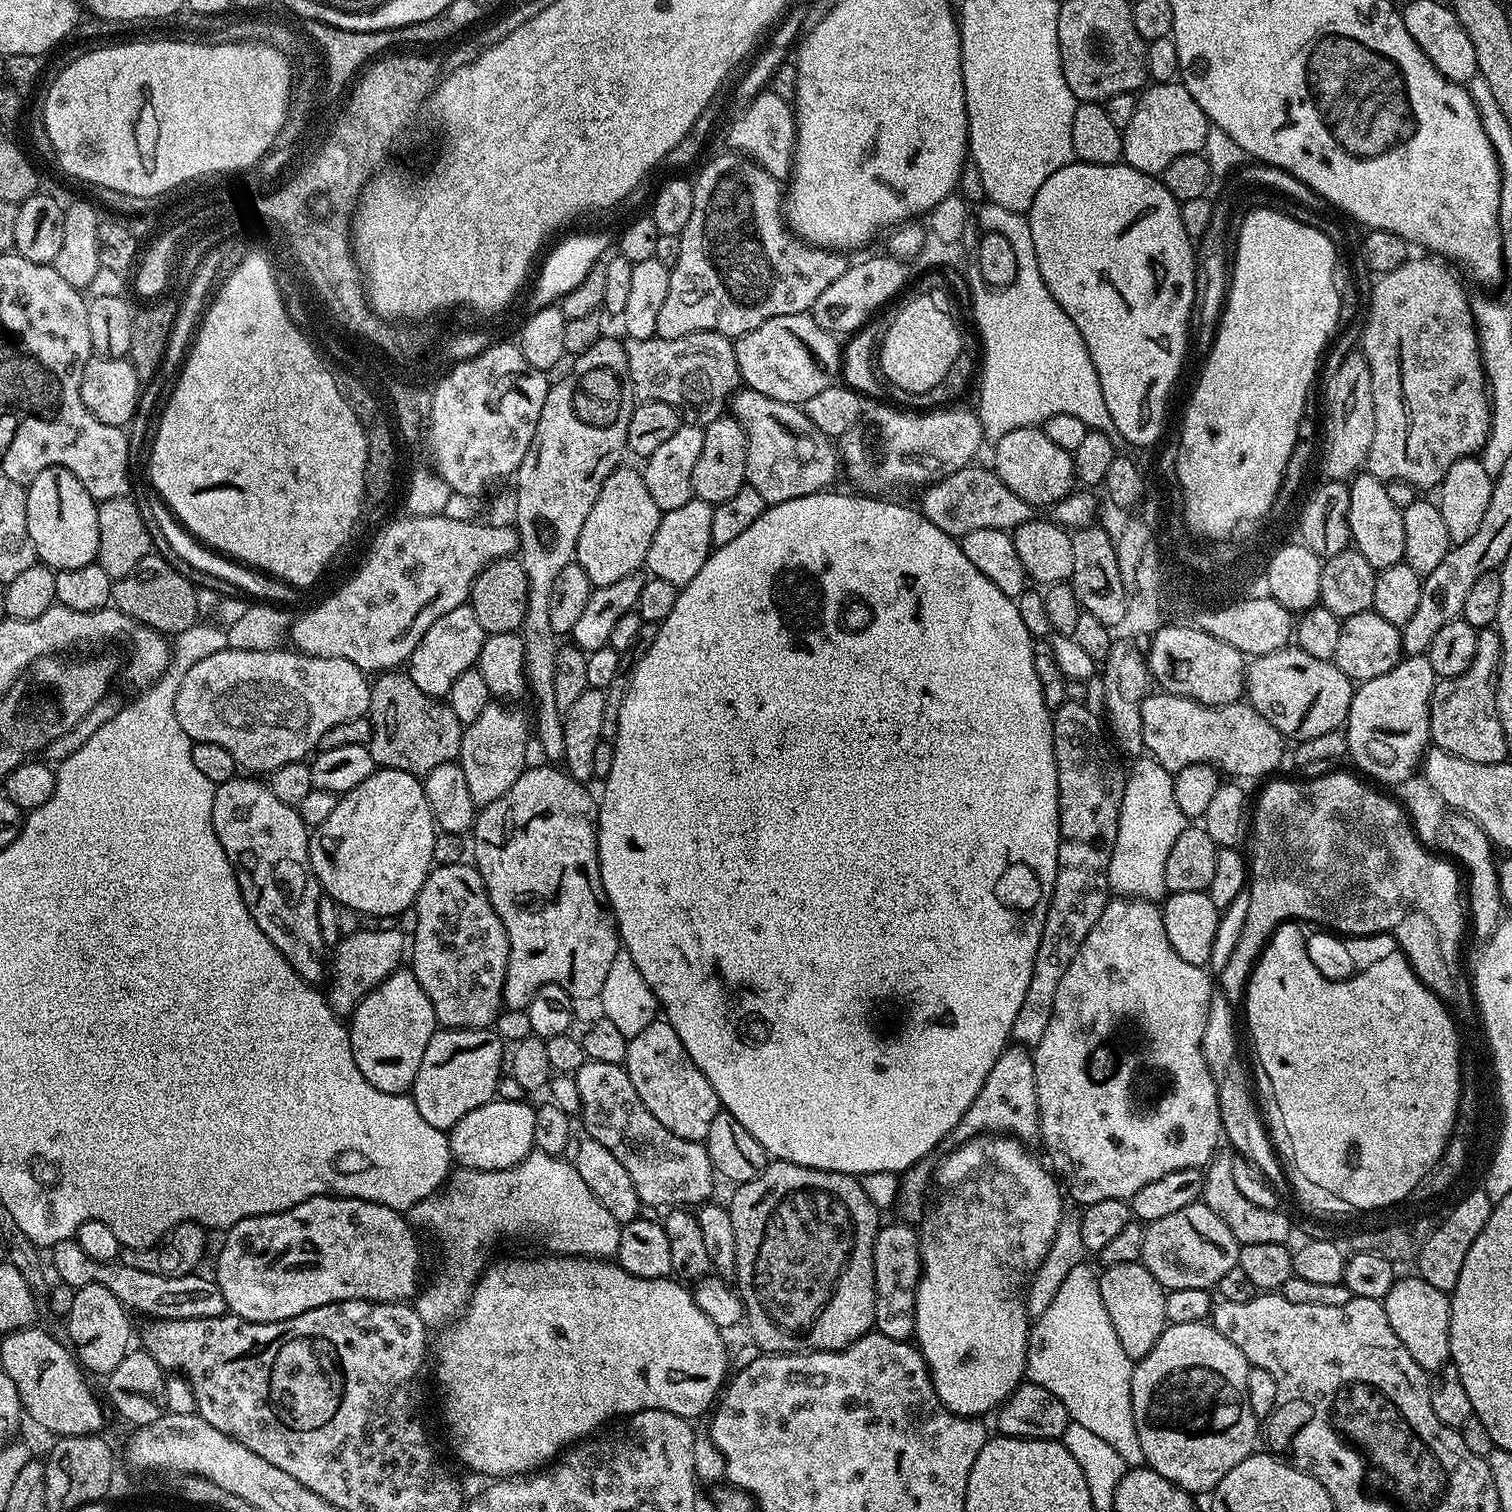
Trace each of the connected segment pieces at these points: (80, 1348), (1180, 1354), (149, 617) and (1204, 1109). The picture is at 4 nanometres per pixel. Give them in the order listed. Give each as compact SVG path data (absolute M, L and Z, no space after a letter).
M91 1284L75 1289L73 1302L66 1315L66 1340L85 1373L97 1372L100 1378L104 1378L114 1370L114 1366L118 1366L118 1362L122 1362L130 1350L131 1344L128 1343L134 1340L134 1328L132 1332L132 1324L128 1319L128 1309L122 1302L118 1302L118 1298L114 1298L114 1294L110 1294L110 1290L106 1290L106 1286Z
M1211 1323L1169 1324L1158 1342L1154 1342L1150 1354L1135 1361L1132 1370L1134 1426L1138 1430L1138 1442L1142 1442L1144 1464L1189 1494L1208 1494L1226 1474L1230 1474L1230 1470L1234 1470L1234 1466L1238 1466L1238 1462L1253 1455L1257 1447L1258 1417L1250 1410L1246 1398L1249 1367L1242 1350L1238 1350L1234 1342L1222 1338Z
M155 554L142 558L135 570L126 574L126 578L112 581L111 603L114 607L133 622L165 634L190 630L190 626L201 619L199 598L198 589L186 582L186 578L182 578L182 574L178 574L170 562Z
M1109 899L1098 922L1094 922L1090 934L1086 934L1086 942L1082 942L1078 954L1074 954L1074 962L1070 962L1070 970L1066 970L1066 975L1062 977L1062 983L1058 986L1058 995L1054 998L1054 1014L1050 1014L1050 1026L1046 1026L1046 1034L1042 1034L1042 1042L1034 1049L1034 1059L1064 1058L1064 1072L1068 1074L1066 1068L1070 1068L1070 1074L1076 1074L1076 1080L1080 1082L1080 1088L1078 1088L1080 1090L1080 1140L1042 1141L1043 1147L1052 1155L1051 1167L1058 1173L1067 1195L1069 1197L1072 1195L1080 1206L1103 1200L1131 1201L1133 1194L1142 1190L1146 1182L1154 1182L1154 1178L1162 1178L1162 1174L1180 1172L1183 1168L1200 1168L1207 1165L1208 1161L1216 1155L1218 1151L1216 1143L1222 1140L1219 1094L1216 1077L1202 1052L1202 1040L1214 991L1213 977L1211 980L1206 973L1204 968L1190 966L1190 962L1178 958L1174 946L1170 946L1170 938L1166 938L1162 911L1150 900Z

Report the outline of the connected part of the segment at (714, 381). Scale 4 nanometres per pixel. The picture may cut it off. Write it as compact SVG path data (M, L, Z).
M695 332L686 334L682 338L662 338L653 336L650 340L623 341L626 350L626 362L630 366L632 388L636 391L637 401L657 400L683 406L685 409L697 408L700 411L701 421L717 420L725 415L732 395L741 387L740 371L736 361L736 346L729 337L717 332Z

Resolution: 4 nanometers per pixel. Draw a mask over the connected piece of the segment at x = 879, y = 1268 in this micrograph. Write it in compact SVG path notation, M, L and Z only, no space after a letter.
M908 1222L885 1223L874 1242L874 1278L876 1279L875 1331L886 1338L913 1339L916 1330L916 1287L920 1281L920 1238Z

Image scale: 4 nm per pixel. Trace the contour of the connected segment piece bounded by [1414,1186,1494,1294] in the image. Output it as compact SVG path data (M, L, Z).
M1476 1186L1473 1192L1468 1192L1448 1212L1448 1217L1437 1226L1433 1232L1425 1235L1420 1246L1420 1255L1414 1264L1418 1266L1418 1274L1434 1290L1442 1290L1451 1294L1458 1286L1458 1274L1462 1274L1462 1262L1466 1262L1466 1254L1470 1254L1470 1246L1474 1246L1474 1238L1482 1234L1486 1222L1494 1207L1493 1200L1484 1193L1483 1187Z

